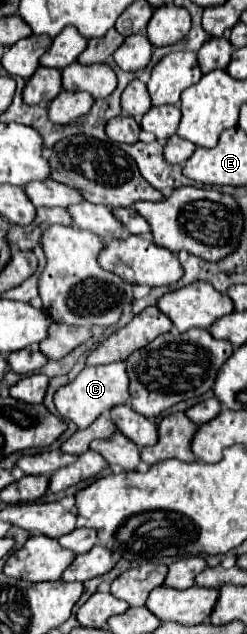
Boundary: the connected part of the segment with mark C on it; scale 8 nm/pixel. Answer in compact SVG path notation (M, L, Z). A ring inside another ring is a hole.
M113 362L105 366L85 366L73 382L57 390L55 406L61 416L73 420L79 428L87 428L101 414L107 414L113 406L125 404L127 398L129 398L129 376L125 370L125 362Z

